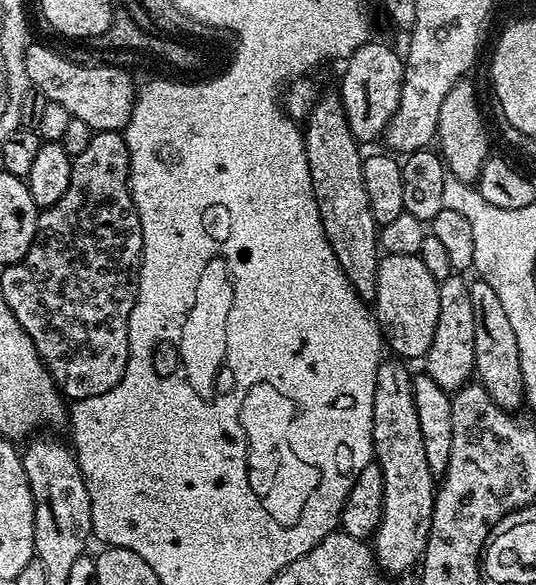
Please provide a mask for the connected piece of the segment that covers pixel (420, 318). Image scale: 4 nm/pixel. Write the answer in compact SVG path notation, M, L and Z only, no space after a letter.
M384 254L381 257L378 264L378 280L376 281L374 317L380 323L380 332L387 349L389 346L396 353L393 355L404 360L409 360L408 358L423 359L427 355L430 344L434 344L434 328L438 328L439 291L440 283L434 276L430 276L430 271L426 269L426 264L422 264L419 254L410 256Z

